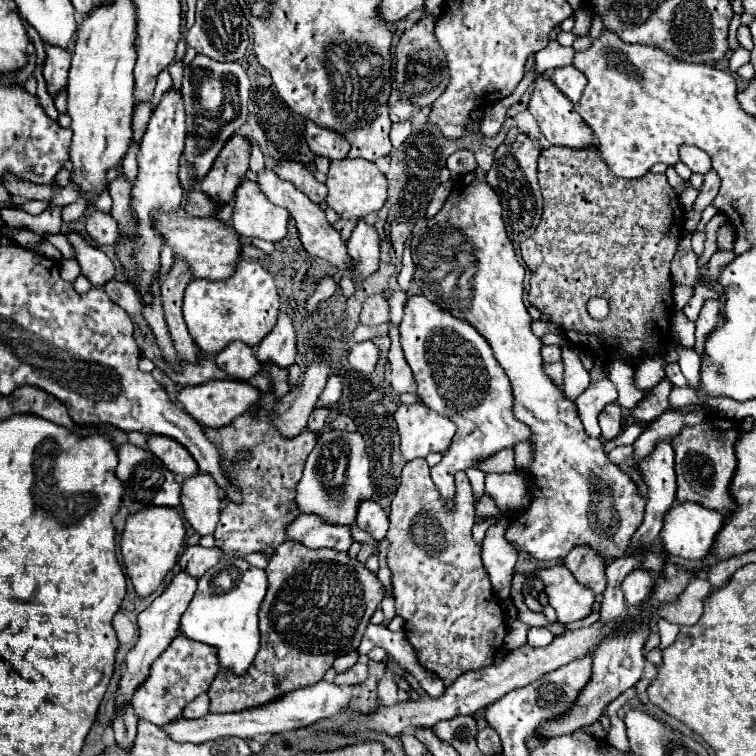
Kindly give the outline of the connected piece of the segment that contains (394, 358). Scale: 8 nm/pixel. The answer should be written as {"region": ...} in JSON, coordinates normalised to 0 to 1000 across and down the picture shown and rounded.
{"region":[[[516,430],[515,443],[517,448],[516,464],[513,464],[513,478],[519,485],[519,512],[526,520],[545,520],[550,522],[550,507],[545,499],[545,491],[532,470],[532,459],[529,459],[529,440],[526,431]]]}

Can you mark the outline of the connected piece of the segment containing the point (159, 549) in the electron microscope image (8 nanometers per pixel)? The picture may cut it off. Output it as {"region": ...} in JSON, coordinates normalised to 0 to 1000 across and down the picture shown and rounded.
{"region":[[[193,671],[190,676],[183,676],[180,681],[172,681],[167,687],[167,697],[159,716],[161,742],[185,790],[201,787],[214,774],[217,763],[228,755],[228,750],[233,747],[235,731],[243,724],[243,708],[246,708],[246,700],[233,673]]]}

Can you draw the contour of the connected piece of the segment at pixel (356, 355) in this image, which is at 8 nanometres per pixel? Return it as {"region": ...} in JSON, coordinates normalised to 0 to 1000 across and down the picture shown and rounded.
{"region":[[[479,451],[479,454],[471,454],[460,470],[460,478],[463,478],[463,488],[468,491],[476,491],[476,493],[489,493],[495,491],[497,480],[503,478],[505,467],[503,462],[492,454],[492,451]]]}

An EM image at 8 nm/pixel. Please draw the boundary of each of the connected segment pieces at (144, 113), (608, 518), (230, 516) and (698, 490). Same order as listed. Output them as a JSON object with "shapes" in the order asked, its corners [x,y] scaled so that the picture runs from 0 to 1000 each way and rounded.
{"shapes":[[[[183,136],[180,139],[180,147],[177,147],[177,179],[180,179],[180,189],[188,184],[198,152],[201,152],[198,136]]],[[[630,224],[601,242],[598,255],[593,258],[579,284],[571,287],[556,308],[548,308],[545,343],[550,351],[548,374],[556,380],[558,390],[595,411],[595,417],[619,425],[648,454],[653,472],[677,507],[680,552],[704,570],[698,581],[706,589],[706,607],[698,618],[701,671],[680,684],[669,702],[669,713],[714,742],[743,739],[762,721],[783,724],[799,742],[820,739],[828,734],[836,708],[849,694],[854,660],[847,655],[841,639],[804,607],[796,583],[775,575],[762,544],[762,533],[749,528],[746,517],[735,512],[720,493],[720,480],[714,472],[717,451],[704,440],[704,419],[690,398],[693,353],[685,348],[680,324],[669,311],[664,271],[653,250],[646,247],[643,226]]],[[[347,544],[341,554],[323,546],[299,565],[270,567],[275,581],[280,581],[294,599],[294,620],[323,655],[320,668],[299,663],[291,692],[283,702],[283,721],[304,734],[323,737],[347,724],[365,726],[376,718],[376,697],[394,681],[389,663],[392,639],[397,636],[407,597],[418,589],[418,573],[407,567],[402,567],[392,581],[365,581],[365,570],[360,570],[349,554],[354,554],[354,544]]],[[[947,554],[926,560],[921,565],[910,565],[905,567],[905,573],[889,581],[889,591],[894,597],[894,634],[897,634],[894,660],[899,665],[915,663],[952,679],[974,676],[974,663],[968,660],[963,644],[974,623],[971,586],[976,583],[976,578],[979,562],[974,557]]]]}

